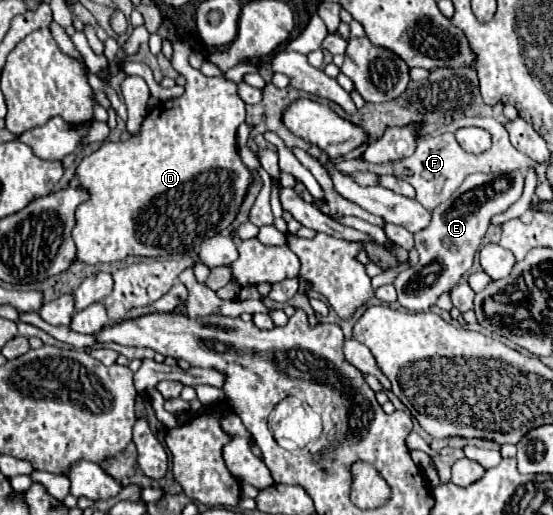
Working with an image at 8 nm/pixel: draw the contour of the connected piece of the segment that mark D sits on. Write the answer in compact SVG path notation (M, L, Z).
M176 41L172 47L172 65L186 77L184 95L158 103L144 117L136 135L118 143L104 141L100 149L84 157L78 165L76 175L80 185L90 191L90 199L76 209L76 227L72 231L78 261L96 265L122 261L128 255L170 257L182 253L182 249L196 249L202 239L214 237L234 223L246 191L252 185L252 173L242 163L236 145L236 129L246 115L236 85L224 77L206 77L198 69L192 69L188 63L188 55L192 53L188 43Z

